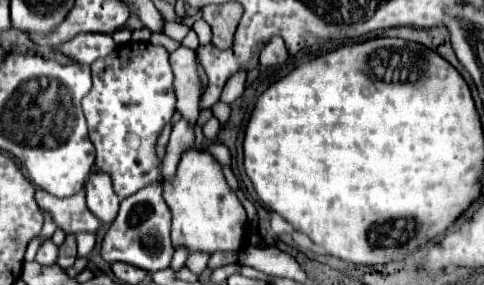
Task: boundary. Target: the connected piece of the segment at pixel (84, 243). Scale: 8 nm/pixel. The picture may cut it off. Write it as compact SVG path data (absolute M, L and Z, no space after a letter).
M81 232L81 234L77 234L77 248L79 248L79 258L81 256L87 256L91 250L93 250L93 246L95 246L95 242L91 242L91 236L87 234L87 232Z

